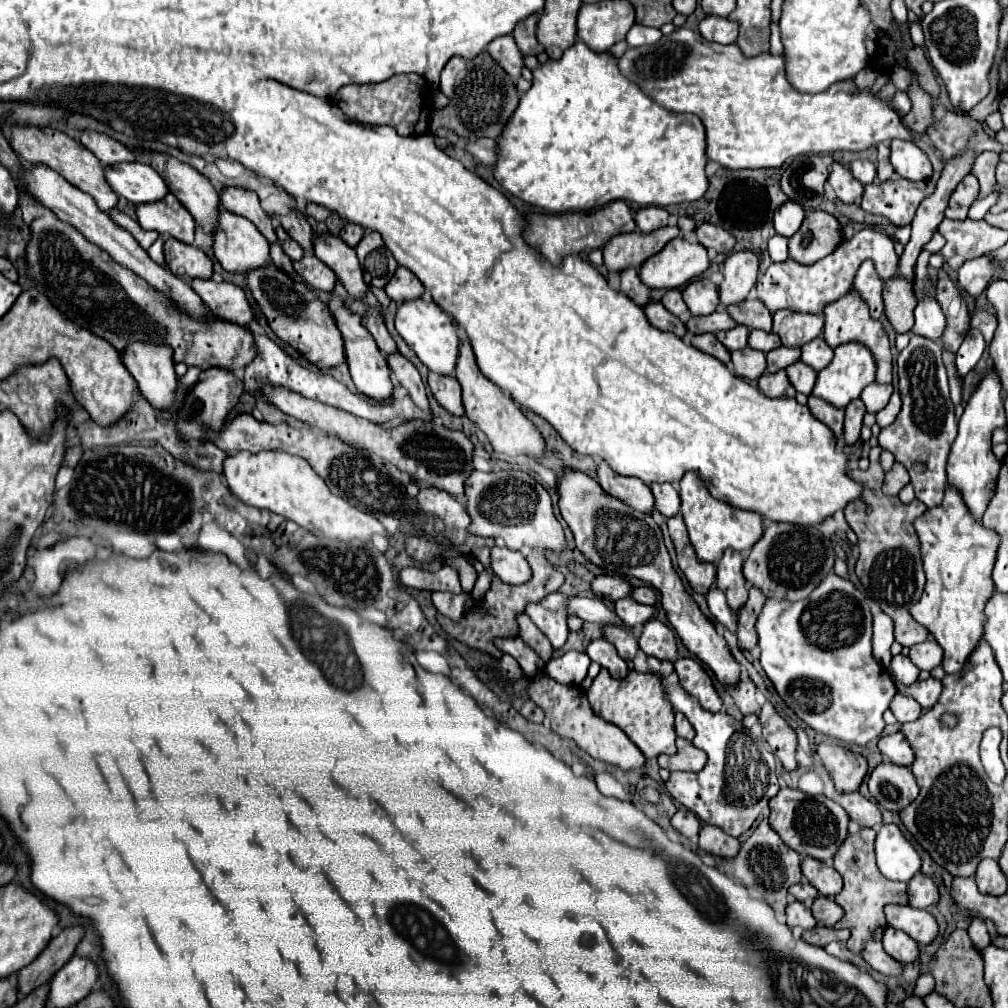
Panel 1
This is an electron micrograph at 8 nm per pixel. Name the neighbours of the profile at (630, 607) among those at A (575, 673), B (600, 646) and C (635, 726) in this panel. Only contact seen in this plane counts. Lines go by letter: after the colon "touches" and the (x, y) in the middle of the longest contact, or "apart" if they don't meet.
A: apart
B: apart
C: apart

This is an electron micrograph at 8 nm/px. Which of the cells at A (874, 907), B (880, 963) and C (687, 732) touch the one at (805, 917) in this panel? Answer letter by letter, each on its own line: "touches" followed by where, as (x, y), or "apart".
A: apart
B: apart
C: apart

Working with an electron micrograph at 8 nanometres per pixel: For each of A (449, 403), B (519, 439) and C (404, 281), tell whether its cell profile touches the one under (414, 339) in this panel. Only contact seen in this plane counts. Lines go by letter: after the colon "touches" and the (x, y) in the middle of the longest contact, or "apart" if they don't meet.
A: touches (441, 374)
B: touches (456, 358)
C: touches (411, 298)

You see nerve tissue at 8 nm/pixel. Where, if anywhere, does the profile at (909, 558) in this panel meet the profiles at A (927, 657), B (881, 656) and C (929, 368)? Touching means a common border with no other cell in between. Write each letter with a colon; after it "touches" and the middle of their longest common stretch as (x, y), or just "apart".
A: touches (920, 641)
B: touches (892, 622)
C: touches (922, 502)

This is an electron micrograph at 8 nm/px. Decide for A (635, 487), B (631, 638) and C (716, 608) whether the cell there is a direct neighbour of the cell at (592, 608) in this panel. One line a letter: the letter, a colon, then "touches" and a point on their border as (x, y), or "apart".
A: apart
B: touches (614, 623)
C: apart

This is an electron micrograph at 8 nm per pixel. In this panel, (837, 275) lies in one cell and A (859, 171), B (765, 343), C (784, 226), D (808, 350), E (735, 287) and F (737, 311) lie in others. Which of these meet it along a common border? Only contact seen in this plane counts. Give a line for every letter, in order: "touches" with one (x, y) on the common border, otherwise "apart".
A: apart
B: apart
C: apart
D: apart
E: touches (756, 283)
F: touches (763, 304)

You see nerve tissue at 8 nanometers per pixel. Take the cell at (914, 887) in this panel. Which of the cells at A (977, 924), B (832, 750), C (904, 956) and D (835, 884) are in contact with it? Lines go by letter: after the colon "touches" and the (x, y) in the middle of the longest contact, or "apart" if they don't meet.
A: apart
B: apart
C: apart
D: apart

